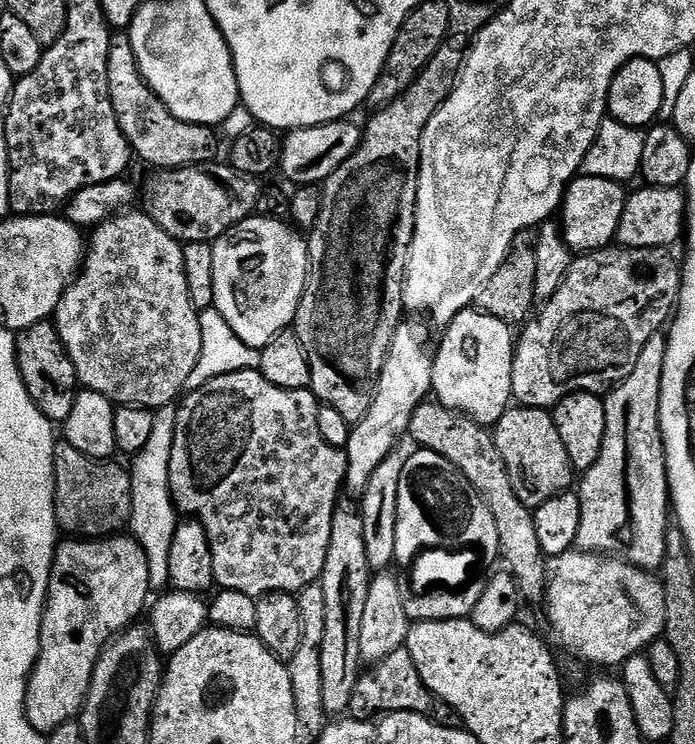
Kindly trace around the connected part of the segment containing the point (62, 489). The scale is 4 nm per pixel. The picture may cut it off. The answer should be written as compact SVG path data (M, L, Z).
M67 442L56 445L56 523L61 529L68 531L72 538L107 538L123 533L129 527L134 497L132 494L132 478L127 467L119 468L116 462L91 460L86 454L74 450Z

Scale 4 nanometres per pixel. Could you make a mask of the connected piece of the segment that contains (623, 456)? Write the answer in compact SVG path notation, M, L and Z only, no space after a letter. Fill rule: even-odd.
M663 331L654 334L650 342L642 349L642 354L638 354L638 366L629 374L621 384L615 385L607 393L604 400L604 409L606 410L606 434L602 442L602 450L598 454L598 462L590 466L588 472L583 473L584 480L578 484L578 495L581 502L581 526L578 527L578 536L575 543L577 549L585 552L599 552L601 554L615 554L623 558L629 564L636 564L639 568L656 570L663 565L664 557L667 554L667 532L670 529L670 493L668 491L668 464L664 460L664 437L660 434L660 391L662 390L662 370L666 362L666 350L668 349L668 337Z

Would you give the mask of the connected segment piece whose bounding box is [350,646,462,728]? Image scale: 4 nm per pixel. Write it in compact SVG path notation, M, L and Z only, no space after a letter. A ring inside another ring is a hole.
M407 646L394 650L385 660L381 660L371 670L365 671L354 686L354 698L350 709L351 715L358 720L366 720L377 714L389 712L419 712L430 714L431 719L447 728L461 727L461 718L455 709L436 699L436 696L418 674L418 666L414 666L414 658L410 658Z

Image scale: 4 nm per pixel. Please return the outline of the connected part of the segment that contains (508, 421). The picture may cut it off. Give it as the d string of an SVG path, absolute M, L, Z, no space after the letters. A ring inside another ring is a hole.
M509 407L506 414L494 425L498 454L506 462L514 492L522 502L533 510L543 506L548 499L567 493L573 487L574 469L562 446L562 434L558 434L556 417L547 408Z

